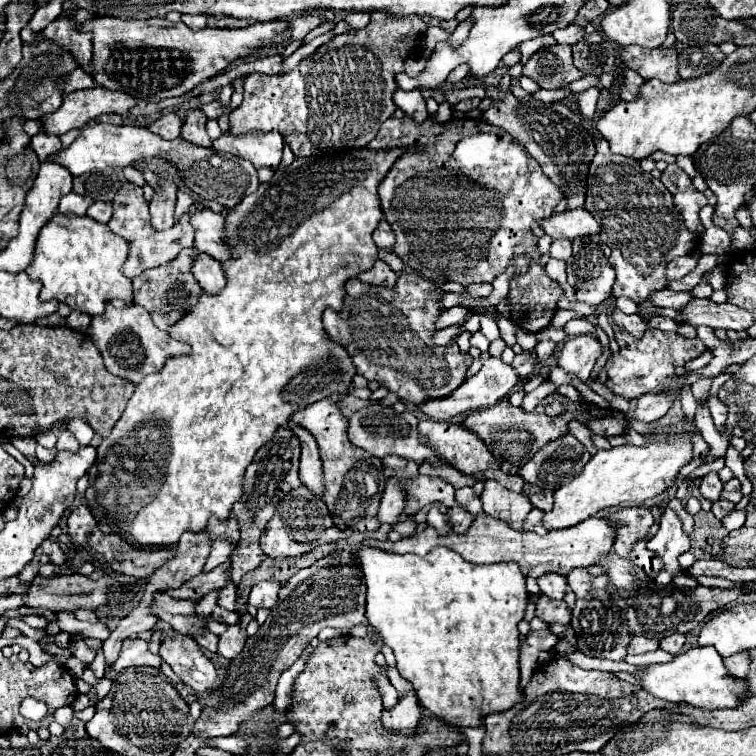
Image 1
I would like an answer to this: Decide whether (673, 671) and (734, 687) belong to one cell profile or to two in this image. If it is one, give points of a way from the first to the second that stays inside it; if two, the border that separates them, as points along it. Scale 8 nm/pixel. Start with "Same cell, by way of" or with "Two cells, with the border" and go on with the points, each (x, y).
Same cell, by way of (704, 679)

